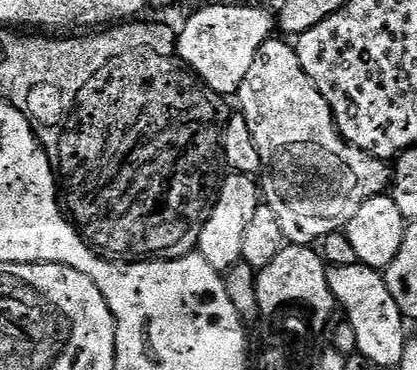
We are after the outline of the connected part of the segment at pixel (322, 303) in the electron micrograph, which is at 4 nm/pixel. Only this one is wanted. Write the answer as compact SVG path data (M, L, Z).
M288 243L269 262L269 266L257 272L257 306L259 312L271 312L271 308L279 308L279 304L288 304L290 300L299 300L299 308L307 304L307 308L315 308L315 316L319 316L319 325L326 329L331 324L331 315L337 312L337 303L327 277L328 265L323 265L321 257L315 253L314 247L305 244Z

